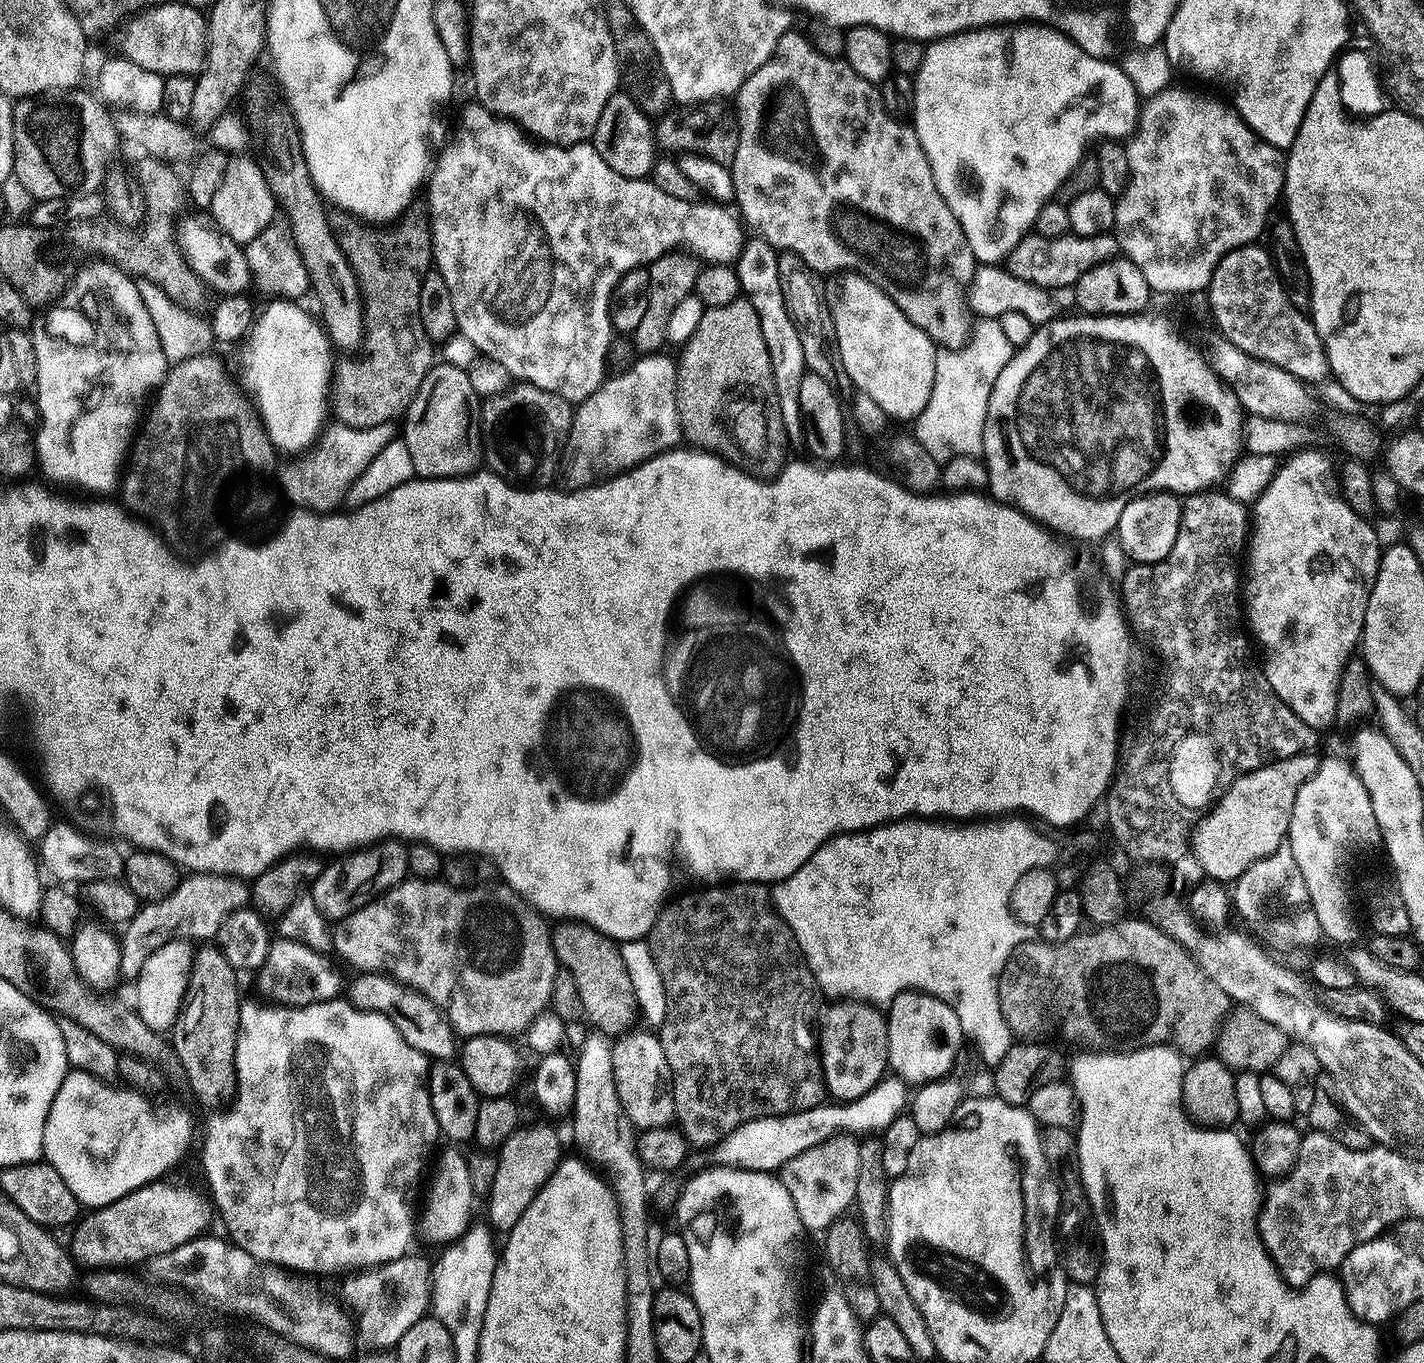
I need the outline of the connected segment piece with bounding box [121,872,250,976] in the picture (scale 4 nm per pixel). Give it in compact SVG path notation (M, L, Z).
M213 872L185 875L170 898L144 904L134 914L132 921L123 925L125 936L121 941L121 967L126 974L136 976L145 965L146 958L168 942L211 941L218 936L219 928L232 914L247 909L249 904L249 885L239 876L219 876Z

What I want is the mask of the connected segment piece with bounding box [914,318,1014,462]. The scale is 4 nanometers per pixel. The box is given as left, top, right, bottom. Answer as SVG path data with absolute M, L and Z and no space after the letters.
M980 318L973 323L967 344L957 350L944 350L936 357L934 386L930 390L930 402L914 421L914 435L918 443L935 460L945 462L956 455L979 457L983 453L982 434L986 422L986 406L990 402L990 390L998 374L1010 362L1014 349L1006 342L1006 334L997 321Z

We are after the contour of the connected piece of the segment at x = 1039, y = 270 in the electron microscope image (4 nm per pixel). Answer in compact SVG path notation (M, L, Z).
M1113 233L1094 236L1073 236L1062 238L1042 238L1035 234L1023 236L1008 255L1006 267L1014 278L1022 278L1022 282L1030 282L1034 286L1045 290L1058 287L1075 286L1078 278L1086 274L1086 270L1094 270L1094 266L1104 261L1119 257L1120 244Z

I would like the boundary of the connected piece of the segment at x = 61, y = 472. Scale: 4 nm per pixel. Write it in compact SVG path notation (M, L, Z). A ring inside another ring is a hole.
M86 278L77 279L69 287L66 298L51 305L45 311L48 313L41 320L39 317L30 329L34 342L34 358L38 362L34 408L35 411L40 411L40 429L35 429L34 432L35 463L38 465L38 472L40 470L46 479L53 480L56 484L69 484L70 487L81 488L84 492L112 492L115 488L117 491L122 480L122 469L129 459L130 449L138 432L138 425L146 412L146 401L160 388L164 377L168 375L170 363L166 354L163 353L158 330L155 328L155 318L151 316L151 312L144 302L141 302L140 308L136 308L136 304L132 304L132 296L128 296L128 292L132 292L132 296L136 296L136 293L139 292L135 279L130 284L89 284Z

